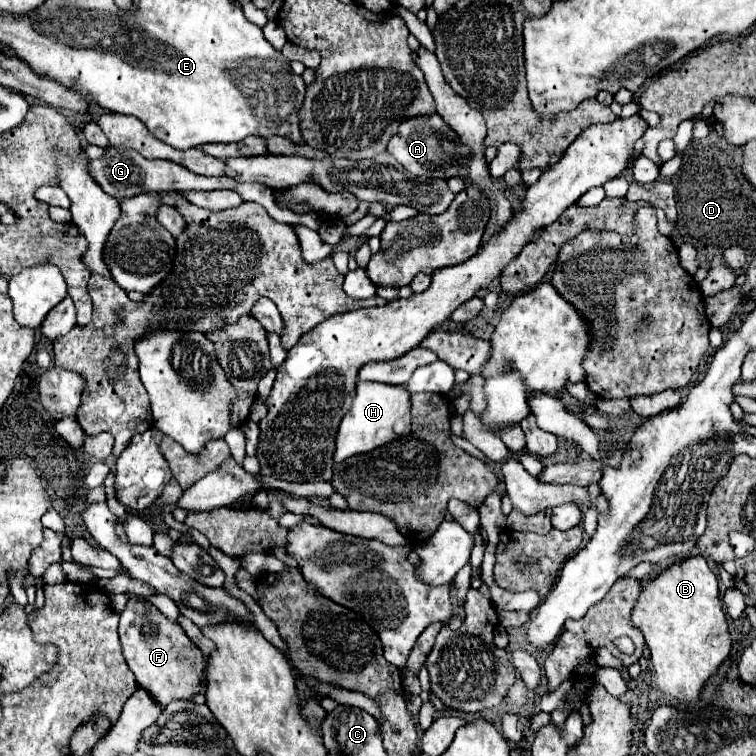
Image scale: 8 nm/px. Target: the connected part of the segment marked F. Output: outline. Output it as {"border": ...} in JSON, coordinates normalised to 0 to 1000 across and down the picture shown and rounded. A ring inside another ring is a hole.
{"border":[[[171,787],[168,800],[157,813],[157,843],[165,874],[179,890],[181,903],[192,909],[213,935],[229,925],[253,925],[269,911],[269,888],[274,872],[242,837],[237,824],[224,821],[205,800],[184,792],[181,787]]]}

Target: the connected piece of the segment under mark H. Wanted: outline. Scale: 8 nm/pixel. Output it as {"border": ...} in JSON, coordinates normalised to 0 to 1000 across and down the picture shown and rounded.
{"border":[[[475,504],[472,522],[467,528],[464,544],[454,552],[446,570],[446,591],[443,591],[443,612],[456,610],[464,602],[488,599],[515,583],[536,578],[544,573],[544,528],[536,512],[517,512],[509,507]]]}

